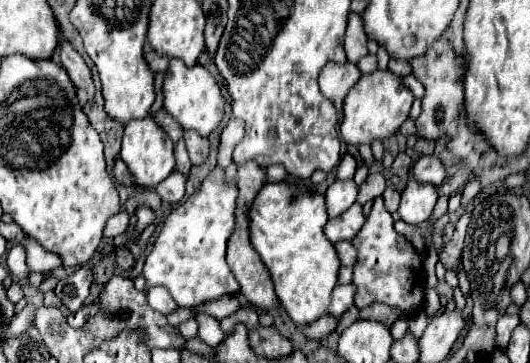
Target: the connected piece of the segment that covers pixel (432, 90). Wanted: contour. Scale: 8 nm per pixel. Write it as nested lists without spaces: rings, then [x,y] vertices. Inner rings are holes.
[[[439,39],[429,47],[429,51],[423,57],[417,57],[415,61],[411,61],[411,67],[413,67],[413,75],[425,87],[423,111],[417,117],[415,127],[421,137],[437,141],[445,137],[447,131],[457,123],[459,111],[463,109],[461,107],[463,105],[463,77],[461,77],[461,71],[457,69],[457,55],[445,39]]]

